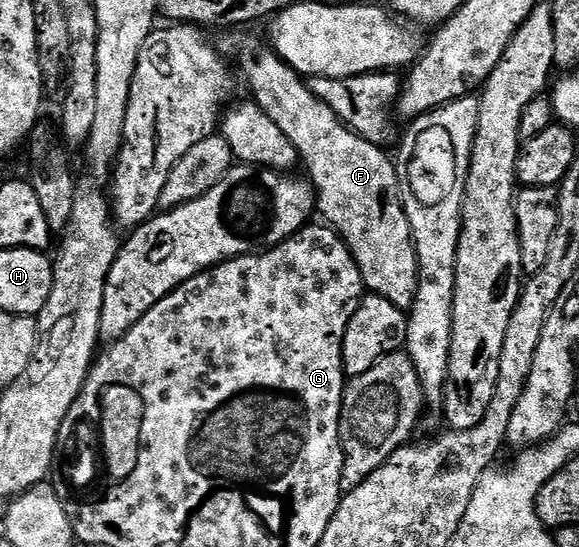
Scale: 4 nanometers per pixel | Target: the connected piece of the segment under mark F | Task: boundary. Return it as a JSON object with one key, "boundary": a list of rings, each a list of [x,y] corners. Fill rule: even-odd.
{"boundary":[[[228,34],[224,41],[219,41],[218,48],[225,57],[232,58],[236,55],[236,60],[240,63],[240,72],[244,75],[244,80],[248,83],[248,88],[252,91],[251,99],[260,109],[266,114],[266,118],[270,118],[270,122],[274,122],[274,126],[278,126],[278,130],[282,130],[282,134],[286,134],[286,138],[290,138],[290,142],[294,142],[294,150],[298,157],[299,163],[304,164],[307,179],[310,181],[316,194],[316,207],[319,215],[324,215],[323,219],[326,221],[327,227],[333,228],[334,231],[344,239],[344,245],[352,252],[352,256],[356,259],[358,270],[364,279],[365,289],[371,295],[381,296],[386,298],[386,302],[392,302],[394,306],[402,309],[409,309],[416,297],[416,287],[418,286],[418,262],[416,261],[416,247],[412,241],[412,231],[410,230],[410,222],[404,213],[404,206],[400,203],[400,190],[396,182],[396,166],[391,155],[387,156],[385,149],[378,144],[372,144],[369,140],[362,139],[358,134],[354,134],[340,121],[338,116],[334,114],[334,110],[330,110],[330,106],[326,106],[326,102],[320,101],[308,89],[305,77],[301,76],[299,72],[295,72],[287,62],[280,56],[276,55],[275,51],[267,43],[259,44],[256,40],[251,40],[248,36],[236,36],[240,34]]]}

